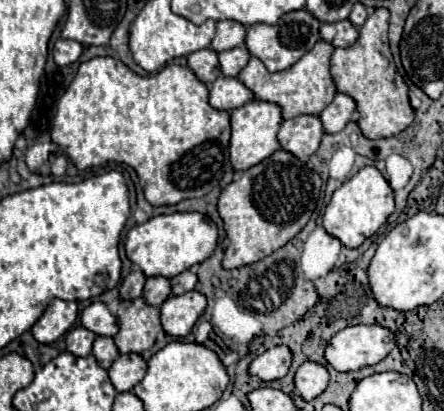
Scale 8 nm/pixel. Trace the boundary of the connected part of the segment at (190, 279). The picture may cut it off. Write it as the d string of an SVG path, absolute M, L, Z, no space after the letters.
M183 271L183 273L179 273L179 275L175 275L171 279L171 287L173 287L173 293L175 295L193 291L195 285L197 285L197 275L193 271Z

